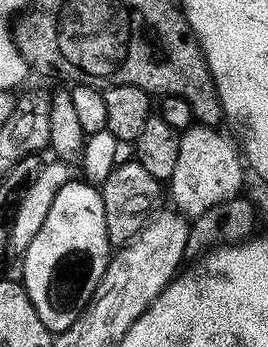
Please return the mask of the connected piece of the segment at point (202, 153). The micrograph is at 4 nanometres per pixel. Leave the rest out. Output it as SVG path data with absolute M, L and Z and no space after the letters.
M195 123L188 129L181 130L180 152L176 162L176 168L172 170L172 179L168 182L168 197L174 200L173 208L177 212L193 219L204 215L212 207L229 201L231 197L239 196L242 189L242 165L244 169L244 158L239 146L229 136L218 133L217 128Z

